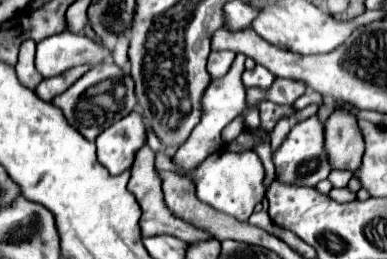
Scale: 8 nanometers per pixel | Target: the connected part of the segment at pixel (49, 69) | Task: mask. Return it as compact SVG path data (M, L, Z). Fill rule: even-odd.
M60 32L44 38L36 46L36 70L44 78L52 78L78 64L102 62L108 54L108 48L98 46L84 34Z

